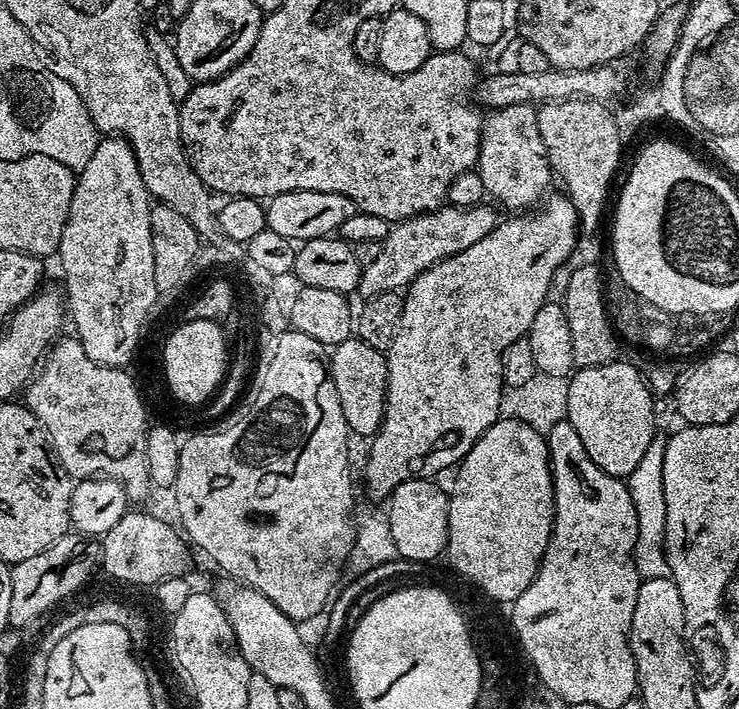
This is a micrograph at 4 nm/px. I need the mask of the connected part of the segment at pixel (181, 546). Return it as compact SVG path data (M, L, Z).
M128 511L122 522L118 522L114 530L104 533L102 537L102 568L124 584L155 586L166 578L187 577L188 567L192 564L193 549L189 541L173 528L148 512Z

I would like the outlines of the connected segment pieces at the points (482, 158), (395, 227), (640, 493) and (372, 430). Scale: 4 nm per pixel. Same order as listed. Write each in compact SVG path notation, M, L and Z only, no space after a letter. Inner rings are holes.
M511 104L495 109L480 129L480 154L476 168L482 178L482 186L501 209L509 208L507 211L512 214L535 209L545 199L548 183L554 180L536 113L537 109L531 104Z
M481 202L475 208L441 206L433 212L423 212L406 220L395 221L388 229L388 237L382 241L378 258L363 265L358 289L361 297L377 296L383 292L407 289L430 266L467 250L474 242L482 242L498 223L497 209L491 203Z
M658 434L646 446L646 455L638 466L626 477L630 490L630 498L634 502L634 510L638 514L638 538L634 546L634 566L641 578L666 578L668 574L668 559L664 553L664 535L666 534L666 490L662 490L662 460L666 440Z
M358 338L335 345L330 352L330 367L334 378L334 390L338 390L338 402L348 423L349 433L365 438L376 435L384 421L384 403L388 389L388 361L385 353L366 346Z

